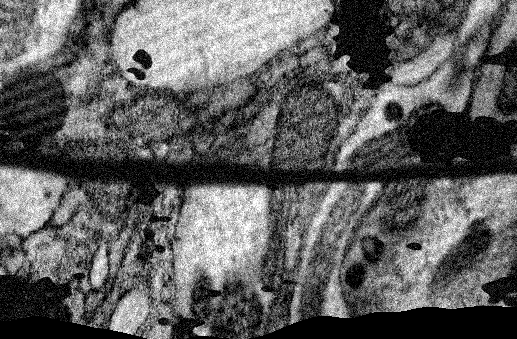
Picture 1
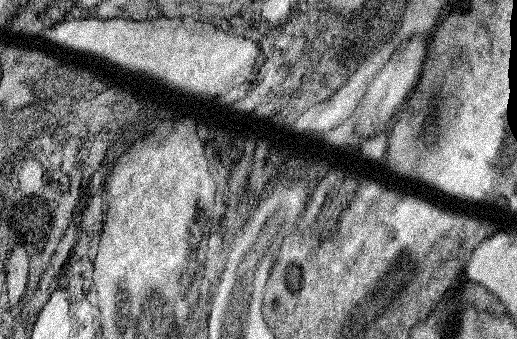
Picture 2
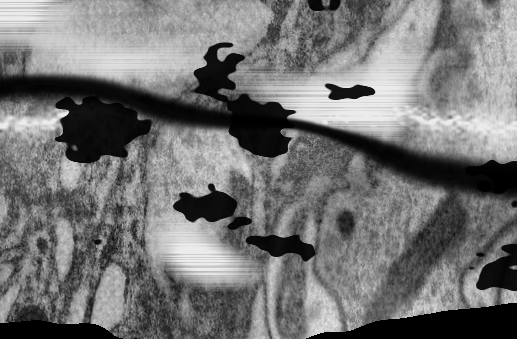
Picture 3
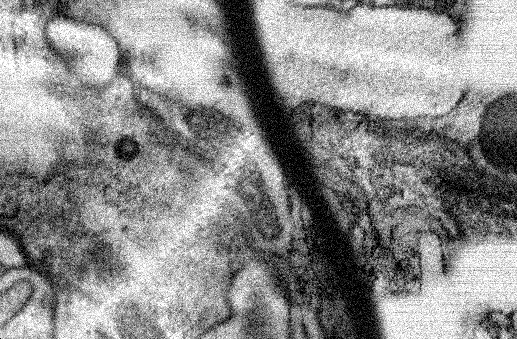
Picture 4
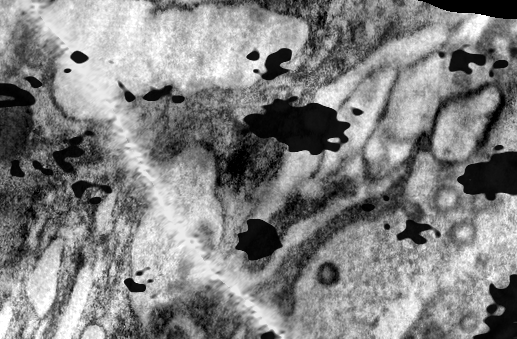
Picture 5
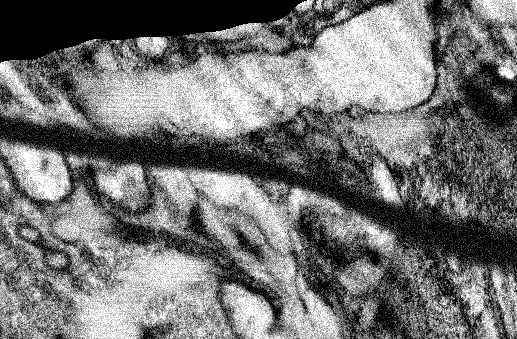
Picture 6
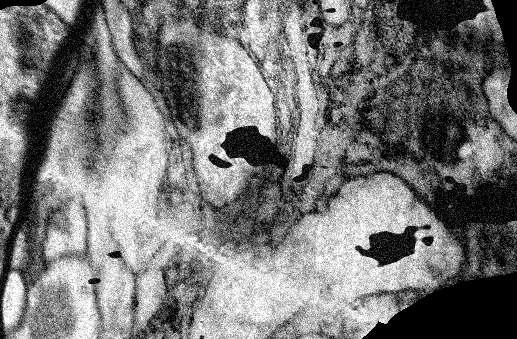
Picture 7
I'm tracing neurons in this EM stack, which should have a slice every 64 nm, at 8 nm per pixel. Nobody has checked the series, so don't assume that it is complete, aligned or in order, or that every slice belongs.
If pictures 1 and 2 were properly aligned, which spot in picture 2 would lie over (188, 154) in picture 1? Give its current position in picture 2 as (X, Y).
(124, 106)

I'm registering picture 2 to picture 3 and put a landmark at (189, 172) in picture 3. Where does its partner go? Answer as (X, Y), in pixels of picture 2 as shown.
(149, 191)

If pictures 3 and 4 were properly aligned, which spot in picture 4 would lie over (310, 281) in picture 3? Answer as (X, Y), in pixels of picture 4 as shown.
(233, 322)

